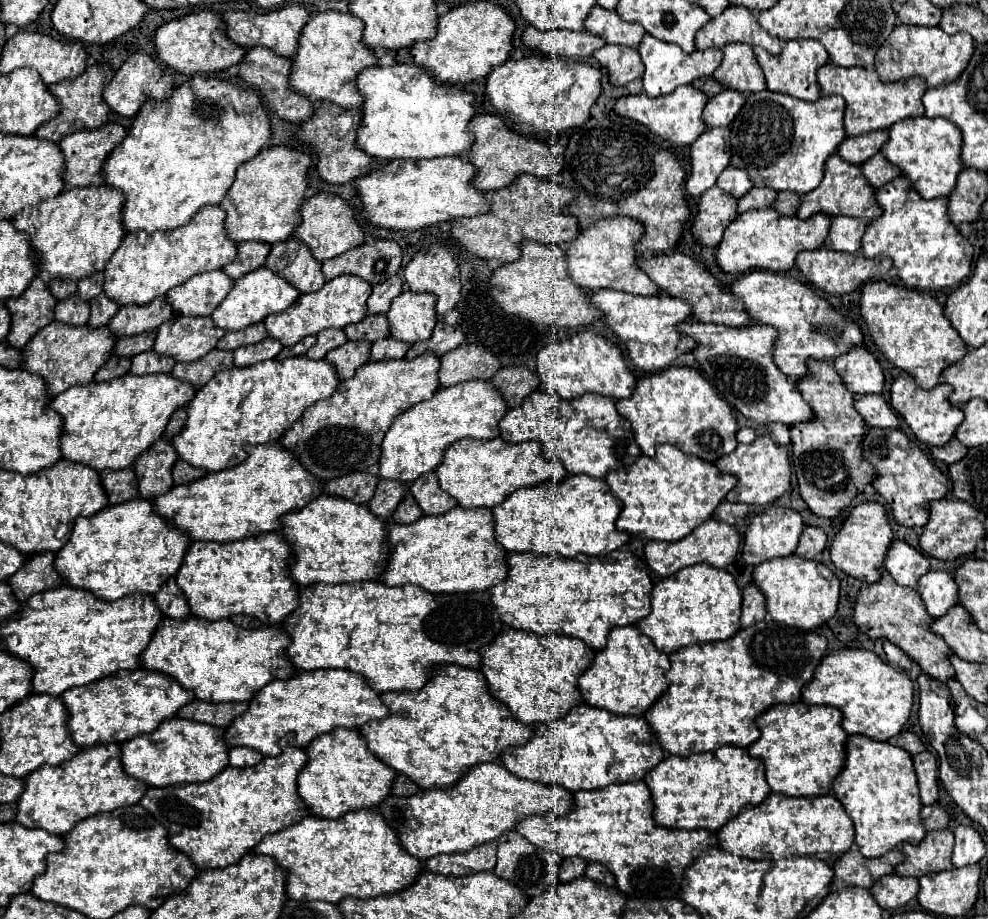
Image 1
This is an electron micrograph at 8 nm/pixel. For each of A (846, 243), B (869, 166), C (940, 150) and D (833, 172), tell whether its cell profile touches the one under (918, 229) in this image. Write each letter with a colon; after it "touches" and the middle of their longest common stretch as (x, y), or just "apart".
A: touches (861, 237)
B: touches (888, 182)
C: touches (917, 192)
D: touches (878, 204)

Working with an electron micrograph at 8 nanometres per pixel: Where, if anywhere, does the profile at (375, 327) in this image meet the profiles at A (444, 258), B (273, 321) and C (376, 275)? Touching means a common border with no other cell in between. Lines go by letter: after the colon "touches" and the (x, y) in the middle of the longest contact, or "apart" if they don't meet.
A: apart
B: touches (355, 322)
C: apart

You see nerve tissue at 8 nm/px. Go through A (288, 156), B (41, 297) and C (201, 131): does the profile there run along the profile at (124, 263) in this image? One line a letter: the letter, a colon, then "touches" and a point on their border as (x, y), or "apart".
A: touches (224, 227)
B: apart
C: touches (174, 227)

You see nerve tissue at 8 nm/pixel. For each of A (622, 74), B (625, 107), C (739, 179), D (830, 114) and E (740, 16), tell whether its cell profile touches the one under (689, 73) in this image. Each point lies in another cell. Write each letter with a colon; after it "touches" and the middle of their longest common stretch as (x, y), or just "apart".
A: touches (641, 61)
B: touches (667, 93)
C: apart
D: apart
E: touches (708, 49)

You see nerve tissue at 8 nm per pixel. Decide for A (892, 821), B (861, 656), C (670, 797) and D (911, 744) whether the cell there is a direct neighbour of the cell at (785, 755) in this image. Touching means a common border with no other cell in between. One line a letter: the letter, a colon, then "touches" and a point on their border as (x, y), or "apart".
A: touches (842, 763)
B: touches (833, 707)
C: touches (763, 767)
D: apart

